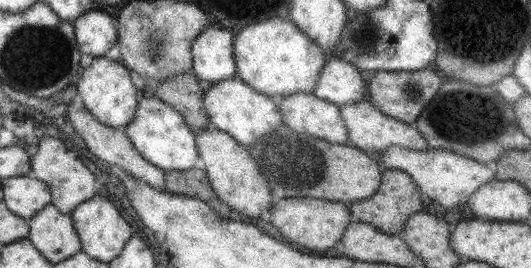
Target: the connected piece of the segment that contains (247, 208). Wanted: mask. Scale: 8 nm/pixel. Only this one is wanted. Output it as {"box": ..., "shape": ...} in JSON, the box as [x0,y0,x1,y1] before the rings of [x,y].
{"box":[194,128,275,216],"shape":[[[205,128],[196,133],[194,142],[198,151],[200,166],[205,170],[211,189],[222,202],[239,215],[260,216],[264,210],[270,210],[275,198],[270,198],[271,190],[267,178],[258,170],[252,156],[238,145],[231,136],[216,128]]]}

